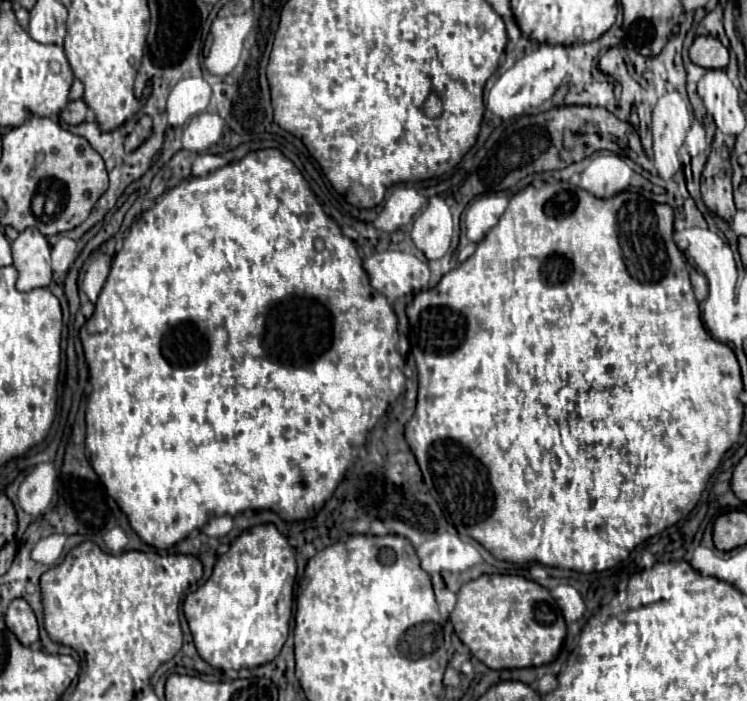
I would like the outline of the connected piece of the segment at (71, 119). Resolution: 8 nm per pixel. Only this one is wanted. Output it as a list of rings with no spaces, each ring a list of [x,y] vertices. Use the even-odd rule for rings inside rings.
[[[74,100],[74,102],[68,102],[66,108],[60,112],[60,118],[66,122],[66,124],[82,124],[86,120],[86,112],[88,112],[88,106],[84,104],[84,100]]]

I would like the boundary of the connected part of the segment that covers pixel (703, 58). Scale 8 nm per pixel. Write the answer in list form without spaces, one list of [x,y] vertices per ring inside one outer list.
[[[696,36],[690,48],[690,60],[702,68],[726,68],[728,50],[712,36]]]

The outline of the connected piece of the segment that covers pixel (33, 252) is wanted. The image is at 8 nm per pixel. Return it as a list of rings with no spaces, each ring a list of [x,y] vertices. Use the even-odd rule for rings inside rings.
[[[36,228],[24,230],[12,242],[14,268],[18,270],[16,288],[28,292],[34,288],[46,288],[52,280],[50,268],[50,244]]]

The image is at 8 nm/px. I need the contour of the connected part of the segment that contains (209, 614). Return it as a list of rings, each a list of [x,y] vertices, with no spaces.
[[[260,524],[242,532],[230,550],[218,558],[210,580],[188,594],[182,604],[200,658],[218,670],[256,668],[272,662],[288,636],[294,580],[294,550],[274,524]]]

